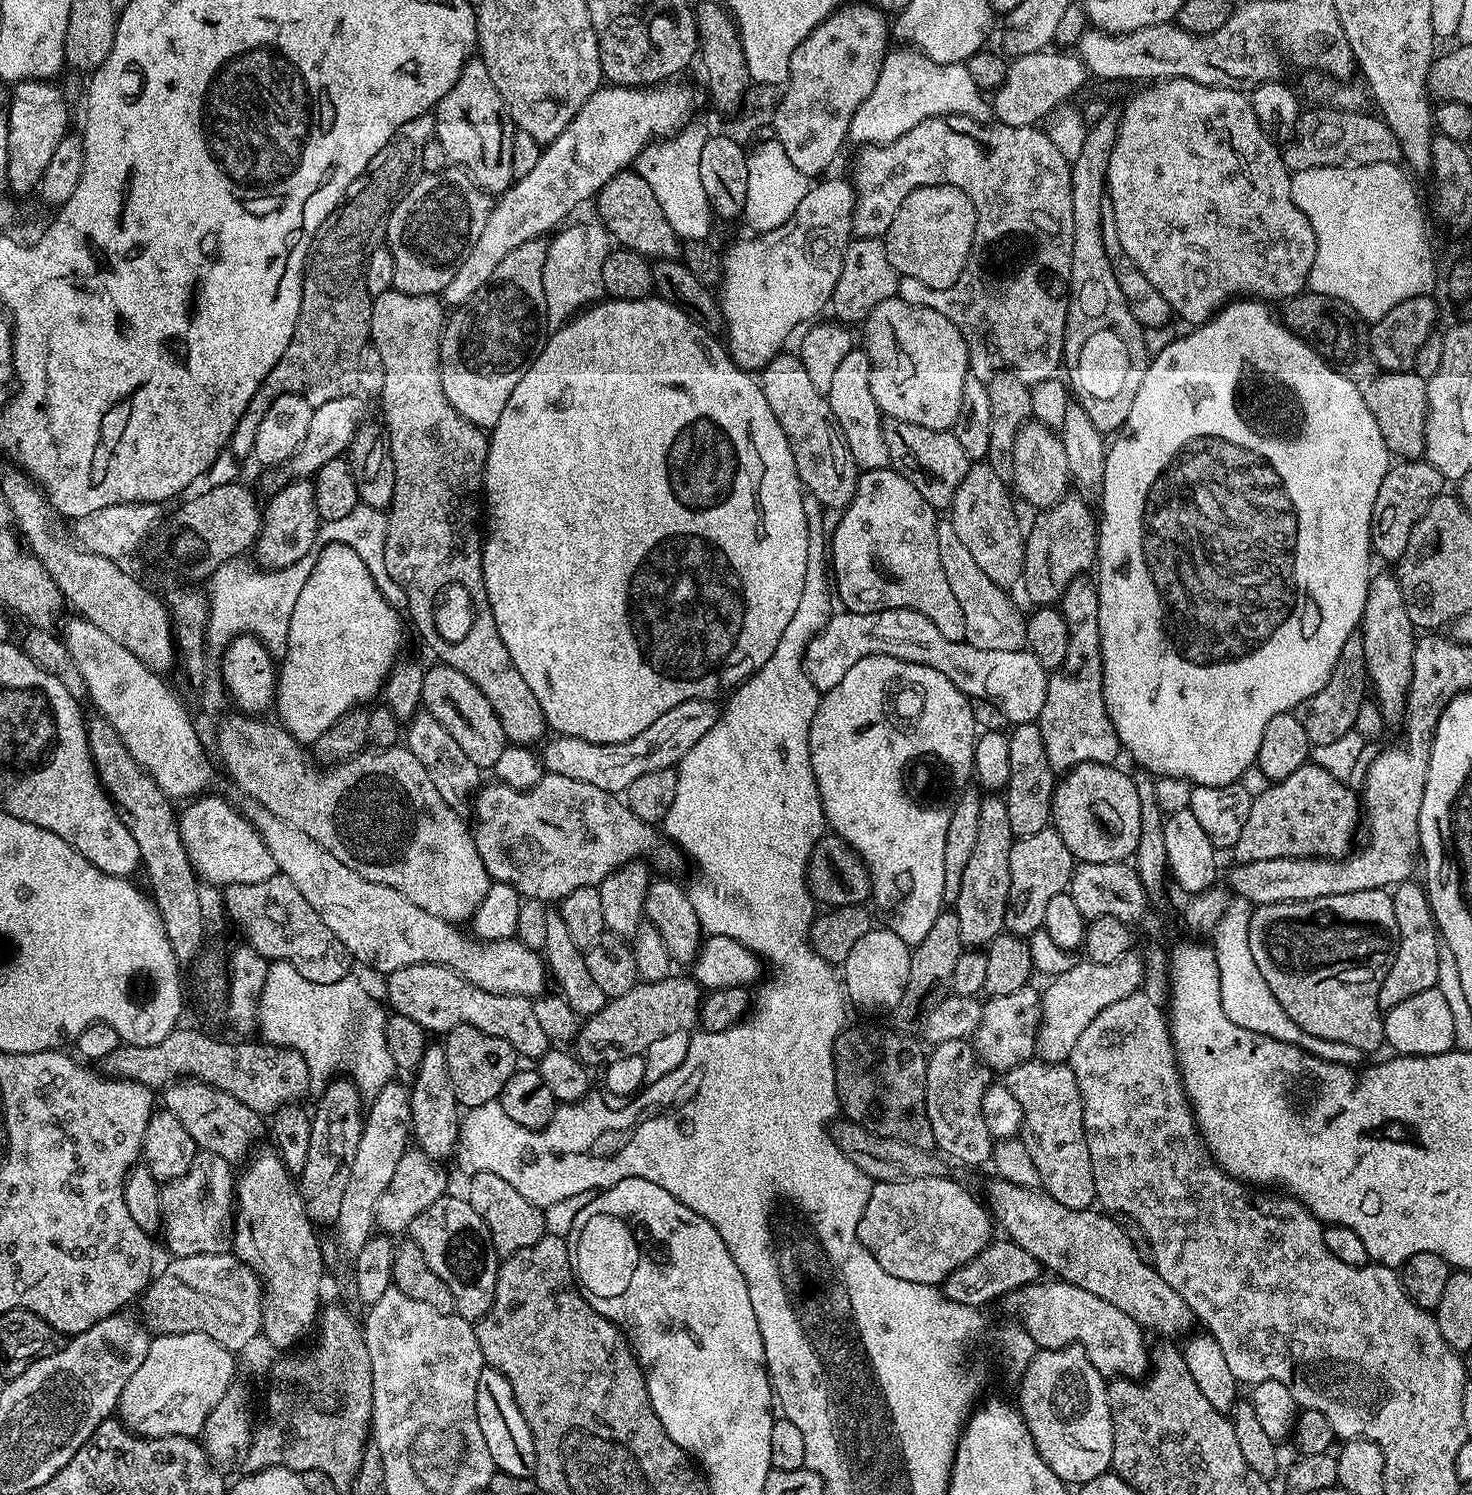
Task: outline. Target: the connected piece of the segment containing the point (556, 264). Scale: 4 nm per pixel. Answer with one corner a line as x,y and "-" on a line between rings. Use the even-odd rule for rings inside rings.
599,222
571,224
561,227
551,237
553,240
547,241
546,262
542,266
542,286
539,291
546,298
548,322
552,326
567,324
573,316
591,308
605,295
602,262
606,262
610,251
608,231

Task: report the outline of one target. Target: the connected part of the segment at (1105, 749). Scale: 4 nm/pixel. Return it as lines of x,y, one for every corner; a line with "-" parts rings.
1080,577
1067,587
1058,607
1066,618
1070,635
1069,649
1066,650
1062,666
1051,669
1046,686
1046,703
1038,721
1042,730
1042,742
1046,742
1046,758
1050,758
1053,773
1071,773
1080,763
1102,763
1115,765
1116,755
1121,755
1122,745
1114,730
1114,722
1106,710
1104,701
1104,679
1102,678
1101,631
1098,625
1098,594
1095,583
1087,577

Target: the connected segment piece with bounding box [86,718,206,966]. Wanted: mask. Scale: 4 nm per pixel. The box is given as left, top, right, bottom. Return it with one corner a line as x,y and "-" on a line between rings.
103,718
95,719
89,719
86,724
92,764
116,807
118,818
122,818
122,826
126,826
134,842
138,842
140,863
143,871
148,871
147,887
162,918
162,926
166,926
166,938
170,938
170,950
174,950
176,963
181,966
191,965
201,955
200,947
206,936
202,905
199,902
202,884
184,849
177,809
172,809
175,808
173,801
155,784
151,774
131,757
114,726

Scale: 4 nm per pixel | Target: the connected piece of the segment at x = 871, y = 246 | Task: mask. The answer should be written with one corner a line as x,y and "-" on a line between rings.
853,239
849,243
846,254
842,258
842,274
838,274
838,286
834,286
830,312
837,321
845,325
859,325
868,319
870,310
878,306
878,302
886,302
897,295
896,280
898,273
890,266
890,258
886,258
886,246
883,239

